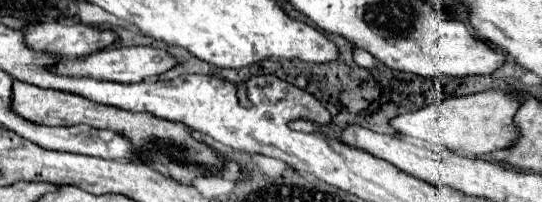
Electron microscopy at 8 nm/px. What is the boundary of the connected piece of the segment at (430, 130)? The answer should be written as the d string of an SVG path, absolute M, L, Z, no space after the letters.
M487 90L479 94L447 98L425 106L415 112L401 114L393 118L393 128L401 132L403 138L423 142L427 148L435 150L453 150L467 156L483 156L495 150L509 148L521 134L513 122L513 116L521 104L521 96L501 90Z

